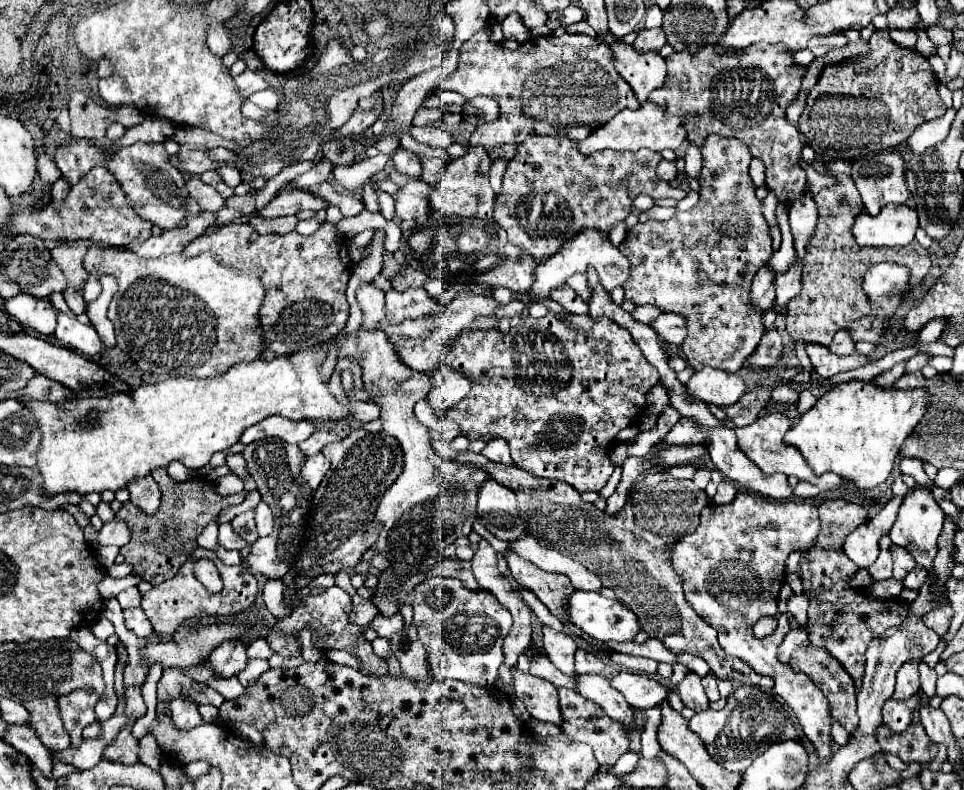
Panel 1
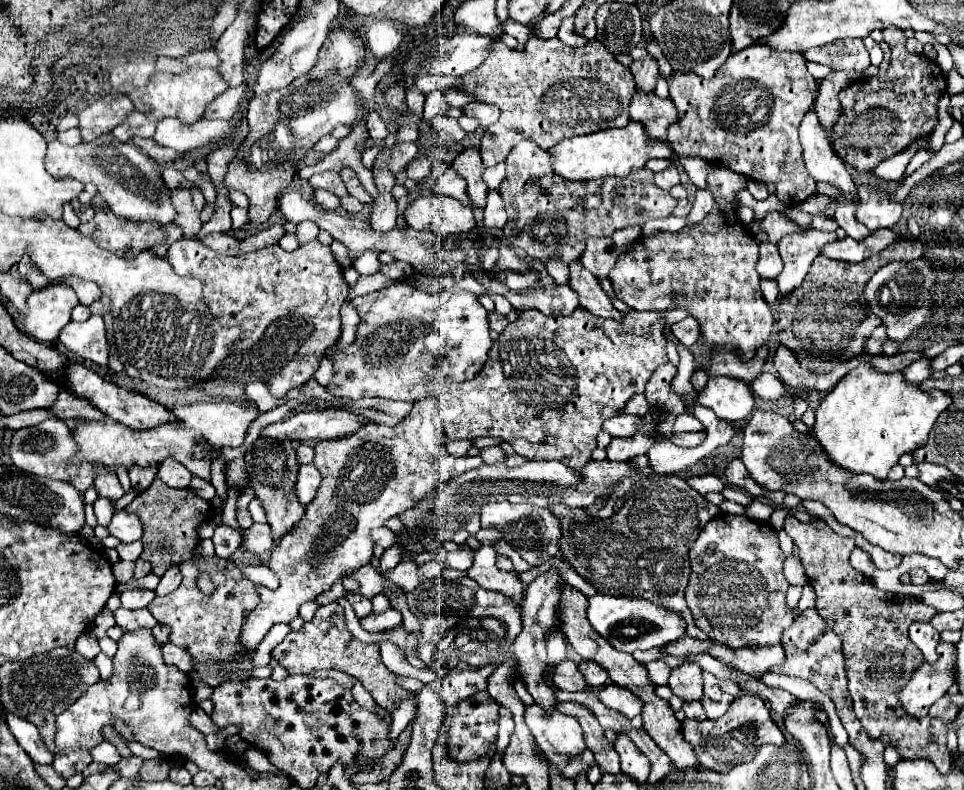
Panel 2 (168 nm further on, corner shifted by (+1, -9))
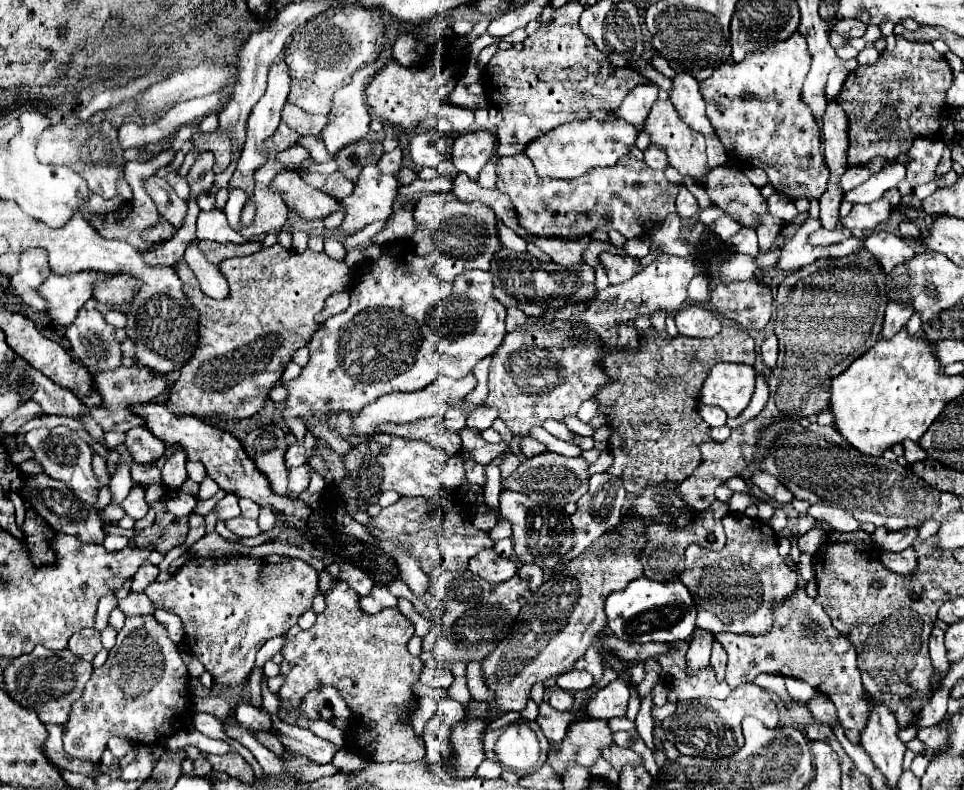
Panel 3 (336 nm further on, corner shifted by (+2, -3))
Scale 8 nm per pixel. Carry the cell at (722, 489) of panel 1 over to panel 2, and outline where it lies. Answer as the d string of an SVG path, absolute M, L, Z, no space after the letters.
M753 498L753 500L745 506L745 510L747 510L747 516L749 516L749 518L759 520L759 522L769 522L769 516L771 516L771 512L773 512L773 506L771 506L771 502L765 502L765 500L761 500L761 498Z

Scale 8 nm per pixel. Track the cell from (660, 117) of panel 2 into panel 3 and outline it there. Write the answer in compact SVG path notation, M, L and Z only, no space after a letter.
M656 106L656 108L652 110L652 114L648 114L644 130L650 134L652 142L666 146L670 166L674 166L682 176L692 176L698 184L704 184L702 178L708 174L704 136L702 136L700 132L688 128L688 126L682 122L682 118L678 116L678 112L666 112L664 106Z

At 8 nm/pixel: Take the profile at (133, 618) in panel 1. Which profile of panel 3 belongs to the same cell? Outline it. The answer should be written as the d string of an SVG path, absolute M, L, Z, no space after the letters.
M130 592L126 598L122 598L118 602L118 608L126 614L126 616L134 616L134 614L152 614L154 612L154 604L150 602L150 598L146 594L134 594Z

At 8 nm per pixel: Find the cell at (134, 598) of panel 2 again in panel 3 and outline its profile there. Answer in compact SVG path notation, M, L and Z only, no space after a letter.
M144 562L144 564L138 568L138 572L134 574L134 578L132 578L132 592L144 592L144 588L146 588L150 582L156 580L158 572L160 572L158 566L154 566L154 564L150 564L150 562Z

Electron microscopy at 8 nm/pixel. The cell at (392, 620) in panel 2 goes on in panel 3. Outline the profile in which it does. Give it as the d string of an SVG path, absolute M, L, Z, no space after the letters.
M374 584L372 592L364 598L360 598L360 606L368 614L376 614L376 612L380 612L384 608L390 608L390 606L396 606L396 604L398 604L398 598L390 594L386 584Z

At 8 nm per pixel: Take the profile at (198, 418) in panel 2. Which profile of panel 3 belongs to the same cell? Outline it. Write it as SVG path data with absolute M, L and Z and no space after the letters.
M209 476L200 484L200 489L198 492L198 499L206 500L213 497L219 490L218 484L212 480Z

